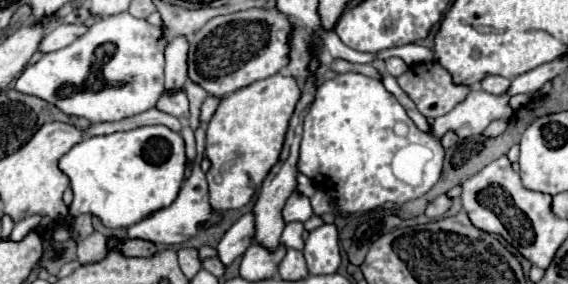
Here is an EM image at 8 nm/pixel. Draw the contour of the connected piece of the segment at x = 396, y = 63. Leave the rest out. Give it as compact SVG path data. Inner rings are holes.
M389 58L389 60L385 60L385 64L387 64L387 72L389 72L391 76L395 76L395 78L409 68L401 58Z

